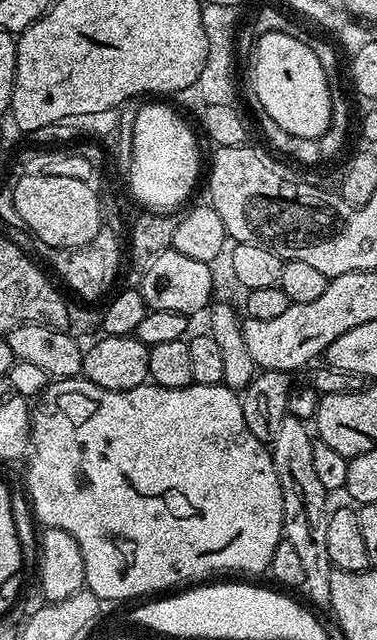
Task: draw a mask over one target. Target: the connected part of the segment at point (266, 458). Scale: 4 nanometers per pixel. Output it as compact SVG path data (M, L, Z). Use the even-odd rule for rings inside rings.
M79 376L51 381L42 391L36 405L33 407L30 419L28 454L30 471L24 479L30 505L35 519L43 527L61 528L74 537L76 544L80 544L80 556L84 556L86 569L86 586L98 599L107 603L122 602L125 598L138 600L143 596L173 591L182 586L181 582L194 584L199 580L209 579L209 574L214 574L217 570L243 570L246 574L258 574L261 570L262 573L269 571L276 548L284 540L281 480L277 468L274 467L273 453L265 441L257 439L249 431L248 424L240 412L239 399L232 396L231 391L225 388L189 386L164 388L147 384L124 392L112 392Z

